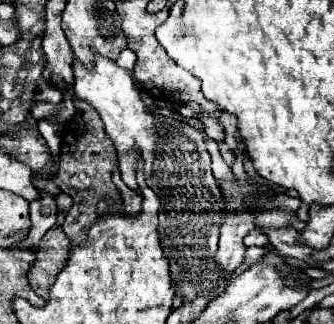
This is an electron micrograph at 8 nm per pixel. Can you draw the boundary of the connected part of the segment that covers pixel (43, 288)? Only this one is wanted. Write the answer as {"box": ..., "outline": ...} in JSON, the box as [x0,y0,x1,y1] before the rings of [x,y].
{"box":[28,227,70,301],"outline":[[[52,227],[38,243],[36,261],[28,273],[30,285],[42,299],[48,301],[48,289],[52,281],[56,281],[60,269],[64,269],[64,261],[68,261],[70,241],[60,227]]]}

